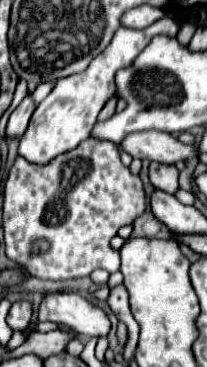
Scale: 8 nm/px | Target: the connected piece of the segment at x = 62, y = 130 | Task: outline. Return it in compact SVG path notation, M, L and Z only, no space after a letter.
M162 18L144 30L134 30L134 28L122 26L114 34L114 40L106 46L106 52L98 54L84 72L66 76L54 84L52 92L34 110L30 126L24 136L20 138L18 154L26 156L28 162L48 164L58 154L74 150L92 132L92 128L96 124L96 116L104 108L104 104L110 98L118 98L118 90L114 86L116 72L130 66L136 60L136 56L150 44L150 40L154 36L166 34L166 36L174 38L178 34L178 30L180 30L180 24L174 22L172 18Z

